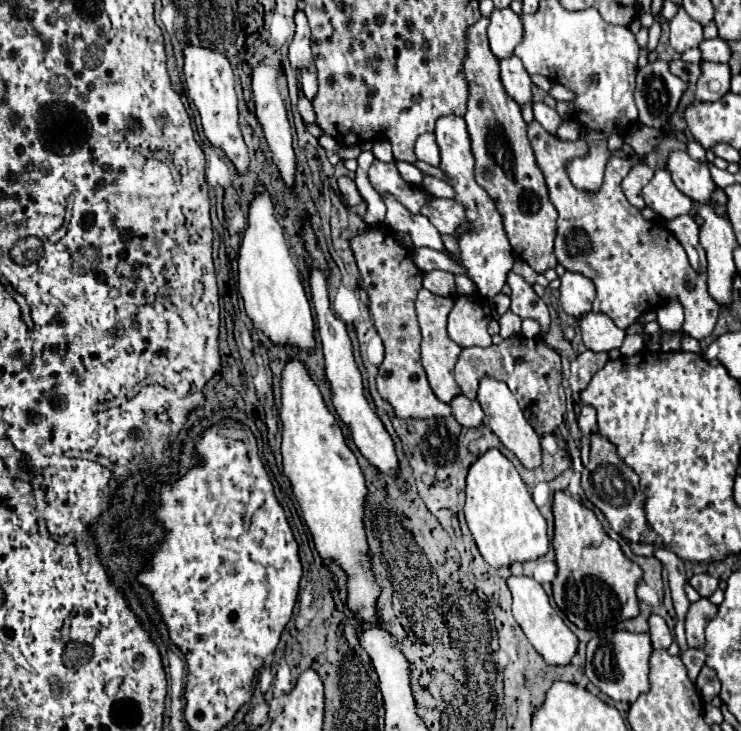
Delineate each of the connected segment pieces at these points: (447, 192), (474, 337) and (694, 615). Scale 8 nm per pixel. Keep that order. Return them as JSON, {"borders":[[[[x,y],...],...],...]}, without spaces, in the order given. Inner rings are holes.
{"borders":[[[[424,174],[422,188],[424,188],[428,194],[434,194],[434,196],[442,196],[442,198],[452,198],[452,196],[454,196],[452,188],[448,188],[448,184],[444,184],[444,180],[434,178],[434,176],[430,176],[430,174]]],[[[458,296],[449,313],[447,332],[458,346],[490,346],[492,336],[488,334],[488,322],[492,320],[490,304],[480,296]]],[[[700,598],[698,602],[690,604],[690,610],[686,614],[686,640],[688,646],[702,648],[704,646],[704,626],[712,616],[716,616],[718,606],[712,604],[708,598]]]]}

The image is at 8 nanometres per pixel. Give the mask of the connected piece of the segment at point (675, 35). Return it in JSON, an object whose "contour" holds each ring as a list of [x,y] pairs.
{"contour":[[[684,8],[670,22],[670,44],[676,52],[684,52],[688,48],[696,48],[702,42],[702,24],[692,20]]]}

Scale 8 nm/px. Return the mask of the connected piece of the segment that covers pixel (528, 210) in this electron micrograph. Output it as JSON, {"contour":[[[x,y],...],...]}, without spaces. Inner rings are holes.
{"contour":[[[480,18],[468,30],[468,60],[464,62],[464,74],[470,86],[468,112],[464,114],[464,120],[468,134],[472,136],[472,154],[476,156],[476,180],[480,180],[480,186],[492,196],[492,200],[496,200],[514,256],[544,274],[548,268],[556,268],[558,264],[554,256],[558,212],[548,198],[544,174],[540,172],[534,150],[528,142],[520,106],[504,92],[500,82],[498,58],[490,50],[486,30],[488,18]]]}

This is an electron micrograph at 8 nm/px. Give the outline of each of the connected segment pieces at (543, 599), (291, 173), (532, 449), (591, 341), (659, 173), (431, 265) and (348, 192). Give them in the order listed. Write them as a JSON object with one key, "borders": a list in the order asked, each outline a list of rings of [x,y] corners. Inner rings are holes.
{"borders":[[[[510,576],[508,578],[508,586],[510,586],[512,598],[514,598],[514,604],[512,604],[514,618],[520,624],[520,628],[524,630],[526,638],[536,648],[536,652],[550,666],[568,666],[572,662],[574,654],[576,654],[578,638],[564,624],[564,620],[554,612],[544,588],[534,578],[528,578],[528,576]]],[[[258,64],[254,68],[254,74],[252,74],[252,90],[254,90],[254,102],[256,102],[256,116],[258,116],[260,124],[262,124],[266,142],[268,142],[268,146],[272,150],[272,160],[278,166],[286,188],[290,192],[294,192],[294,178],[296,178],[296,156],[294,156],[294,148],[292,148],[292,140],[294,138],[292,138],[292,126],[288,122],[288,112],[286,112],[284,100],[282,100],[282,96],[278,92],[276,78],[278,78],[278,72],[272,66]]],[[[484,378],[480,380],[480,388],[478,388],[478,402],[486,414],[486,422],[490,426],[490,430],[500,438],[500,442],[522,462],[524,468],[534,470],[542,464],[542,448],[540,448],[540,436],[534,432],[534,428],[528,424],[528,420],[524,418],[514,394],[510,392],[510,388],[504,382],[492,380],[492,378]]],[[[594,310],[580,316],[580,332],[586,348],[592,352],[610,352],[620,348],[626,336],[626,332],[620,330],[606,314]]],[[[656,170],[654,178],[642,188],[642,196],[646,206],[662,220],[672,220],[692,212],[692,200],[674,186],[668,170]]],[[[416,248],[414,250],[414,264],[422,270],[422,272],[430,272],[430,270],[446,270],[452,274],[466,274],[464,268],[460,268],[460,264],[452,262],[446,254],[436,252],[432,248]]],[[[342,176],[338,180],[338,186],[340,186],[340,192],[342,192],[344,200],[348,202],[348,206],[356,206],[356,204],[362,202],[362,196],[358,194],[358,188],[356,188],[354,180],[350,180],[348,176]]]]}

